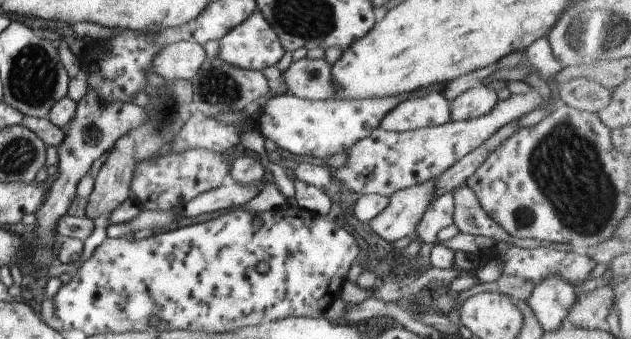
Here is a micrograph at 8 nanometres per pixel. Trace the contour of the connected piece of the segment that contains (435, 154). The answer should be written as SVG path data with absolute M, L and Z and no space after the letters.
M532 89L532 92L527 94L514 94L506 101L498 101L490 113L473 120L448 121L439 126L407 132L387 132L375 127L373 132L360 138L347 151L346 163L336 168L336 177L341 185L346 185L358 195L380 194L390 199L397 191L438 177L467 153L483 144L505 123L518 120L542 107L541 101L538 91Z

